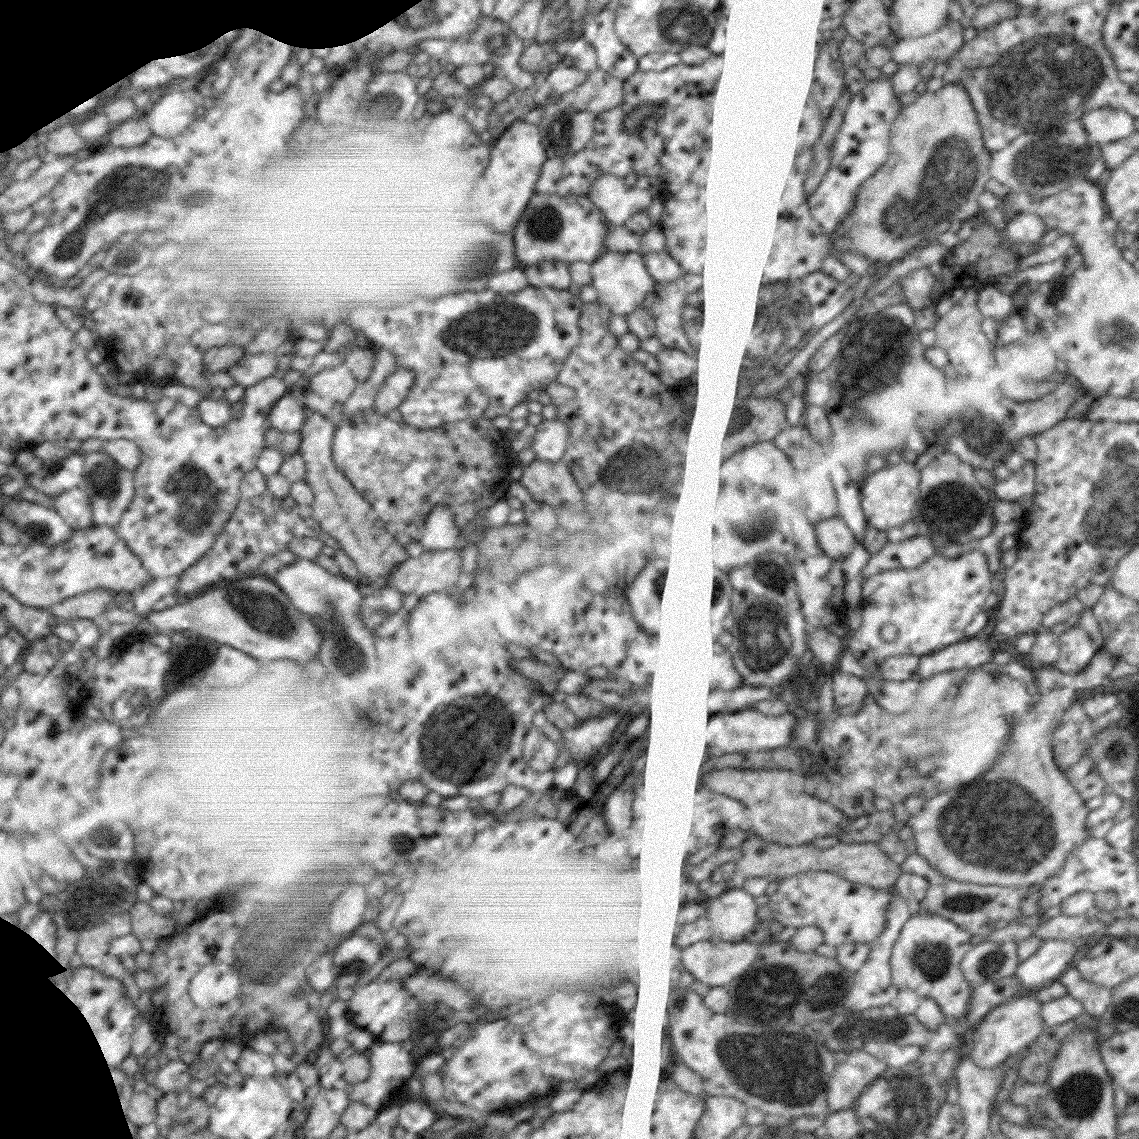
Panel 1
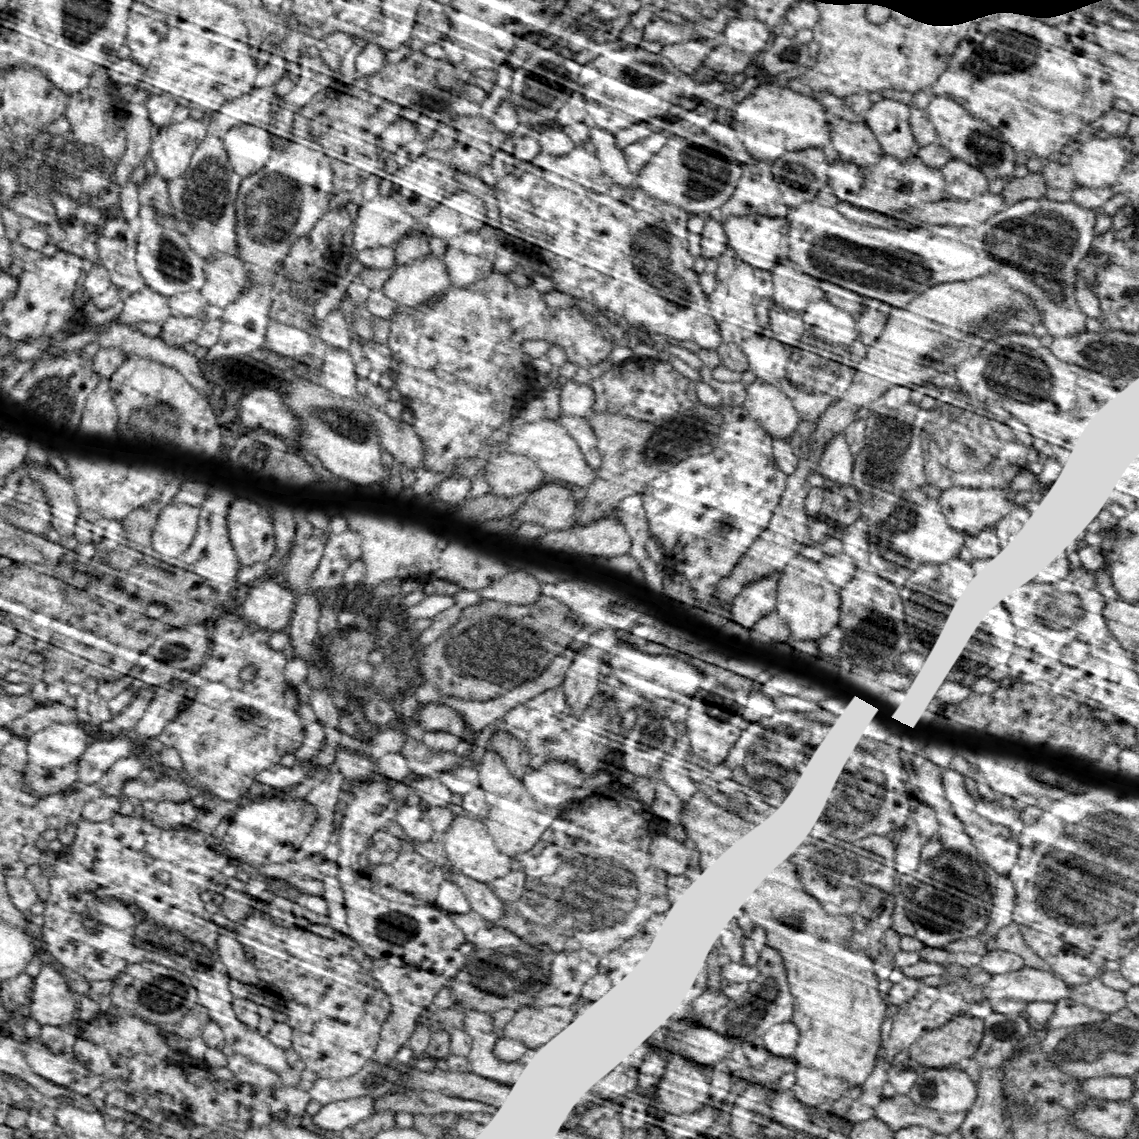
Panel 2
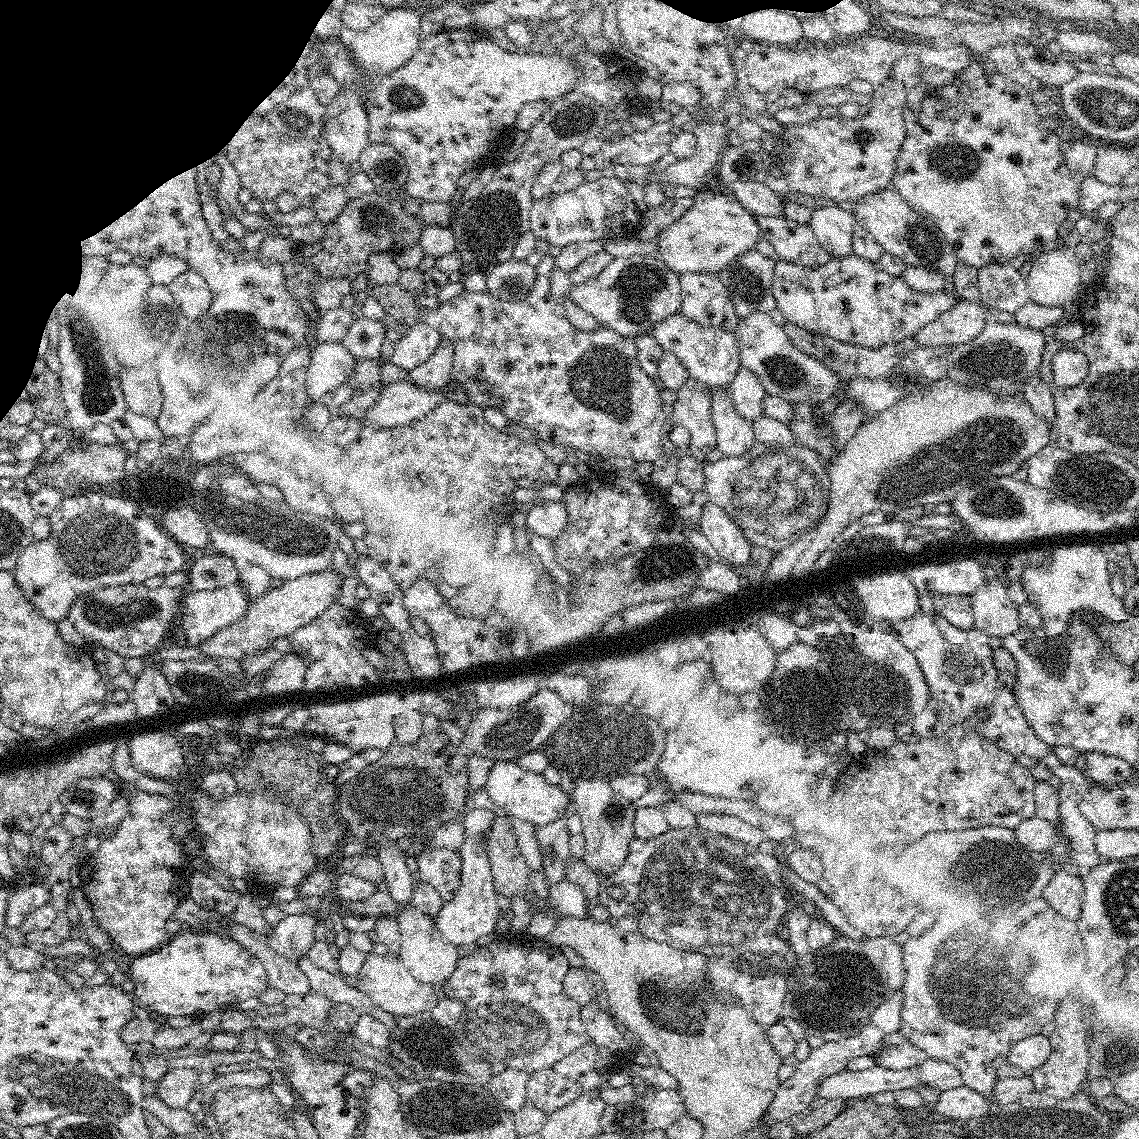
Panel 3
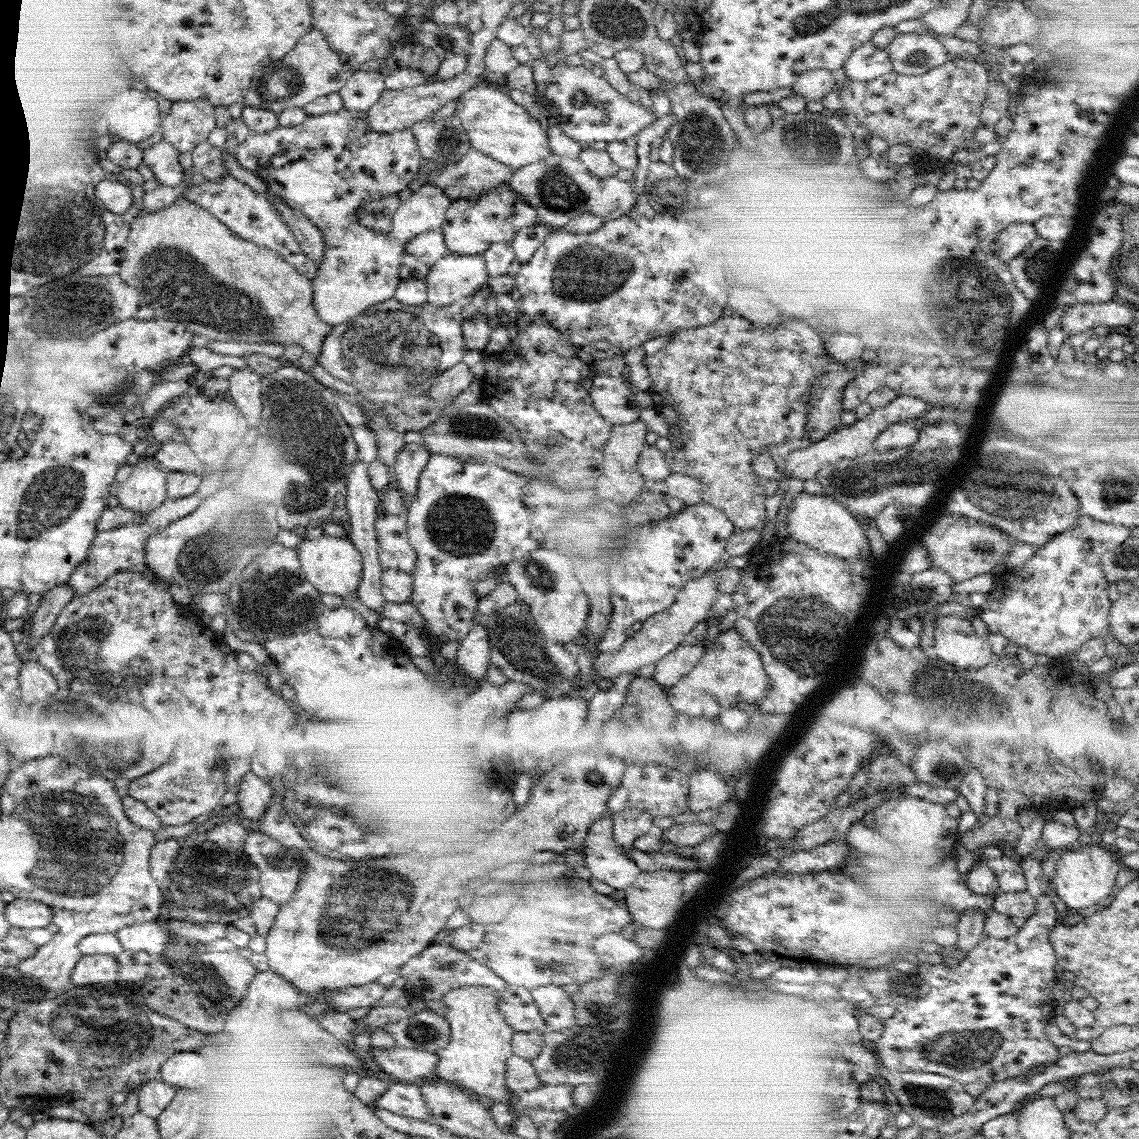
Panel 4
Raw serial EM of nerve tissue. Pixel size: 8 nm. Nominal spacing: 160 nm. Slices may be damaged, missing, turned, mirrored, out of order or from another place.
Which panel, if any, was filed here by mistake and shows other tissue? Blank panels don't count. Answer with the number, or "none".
none

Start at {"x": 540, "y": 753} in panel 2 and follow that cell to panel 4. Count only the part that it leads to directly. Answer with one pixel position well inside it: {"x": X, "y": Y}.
{"x": 628, "y": 826}

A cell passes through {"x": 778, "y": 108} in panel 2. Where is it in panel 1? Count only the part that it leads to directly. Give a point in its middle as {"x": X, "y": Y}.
{"x": 498, "y": 197}

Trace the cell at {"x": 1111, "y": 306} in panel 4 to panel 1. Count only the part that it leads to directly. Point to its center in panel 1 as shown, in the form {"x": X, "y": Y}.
{"x": 93, "y": 605}

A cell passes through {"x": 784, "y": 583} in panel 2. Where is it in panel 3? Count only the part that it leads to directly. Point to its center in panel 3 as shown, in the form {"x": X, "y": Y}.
{"x": 739, "y": 656}

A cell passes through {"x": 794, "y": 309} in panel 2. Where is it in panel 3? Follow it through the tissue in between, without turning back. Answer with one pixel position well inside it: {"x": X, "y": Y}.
{"x": 746, "y": 393}

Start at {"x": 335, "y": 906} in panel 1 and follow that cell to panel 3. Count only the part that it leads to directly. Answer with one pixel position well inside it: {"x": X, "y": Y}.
{"x": 154, "y": 752}

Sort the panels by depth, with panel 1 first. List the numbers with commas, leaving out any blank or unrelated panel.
1, 4, 3, 2

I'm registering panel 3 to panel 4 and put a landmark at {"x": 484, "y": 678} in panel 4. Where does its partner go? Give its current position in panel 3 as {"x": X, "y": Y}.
{"x": 578, "y": 737}

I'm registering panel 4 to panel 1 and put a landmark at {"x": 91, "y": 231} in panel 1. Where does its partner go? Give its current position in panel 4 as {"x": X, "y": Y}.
{"x": 935, "y": 13}

